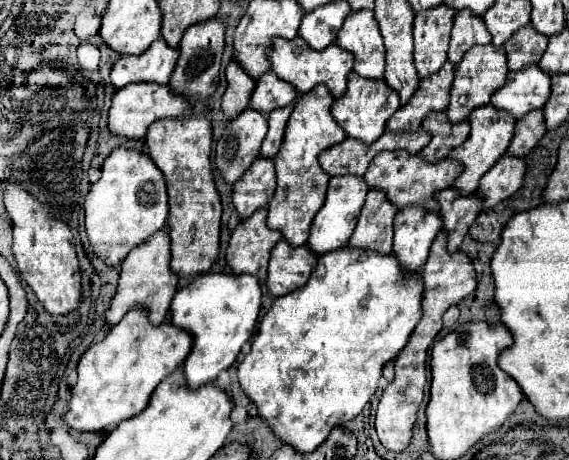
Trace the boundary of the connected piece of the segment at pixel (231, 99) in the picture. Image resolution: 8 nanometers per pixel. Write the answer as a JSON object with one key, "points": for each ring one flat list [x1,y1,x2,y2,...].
{"points":[[238,61,228,63,226,79,228,79,228,89,222,97,222,111,230,119,234,119,250,105,250,97,256,87,256,81,242,69]]}

